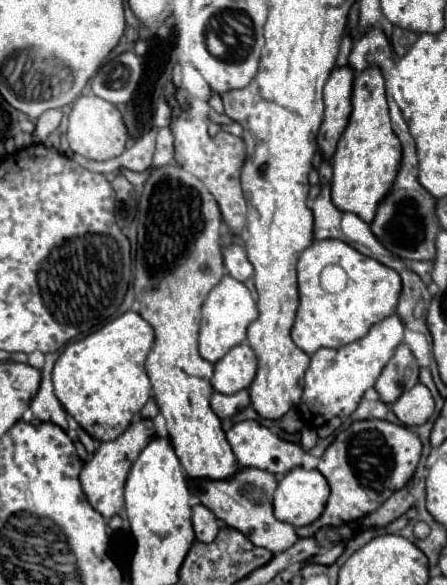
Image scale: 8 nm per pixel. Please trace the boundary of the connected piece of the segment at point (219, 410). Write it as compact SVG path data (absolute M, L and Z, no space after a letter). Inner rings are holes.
M241 390L241 392L231 394L231 396L213 392L213 396L211 396L211 410L219 418L229 418L229 416L241 412L245 406L249 406L249 392L247 390Z

